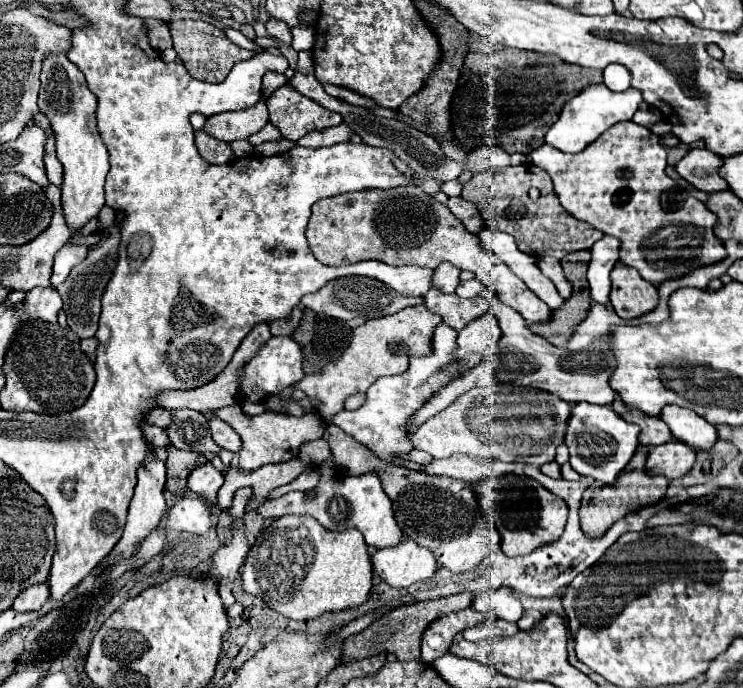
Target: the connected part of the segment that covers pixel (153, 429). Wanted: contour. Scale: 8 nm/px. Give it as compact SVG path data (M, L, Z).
M145 422L141 424L141 430L147 441L154 447L167 448L170 446L170 440L165 428L149 425Z

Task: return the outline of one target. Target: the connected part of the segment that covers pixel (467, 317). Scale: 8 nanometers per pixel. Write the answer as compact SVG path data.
M429 289L429 293L425 295L425 305L433 313L441 315L443 323L455 327L457 331L461 331L467 323L491 309L481 295L473 299L461 299L457 295L445 295L439 289Z

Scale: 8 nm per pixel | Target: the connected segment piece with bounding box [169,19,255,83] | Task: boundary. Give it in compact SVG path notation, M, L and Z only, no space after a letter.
M191 19L173 21L173 23L169 23L169 31L171 31L171 37L173 37L175 51L181 57L183 65L187 67L189 75L199 79L199 81L221 83L229 75L229 71L233 69L235 63L245 61L245 59L255 55L255 51L241 49L239 45L229 41L227 35L221 29L217 29L215 25L211 25L207 21L191 21Z

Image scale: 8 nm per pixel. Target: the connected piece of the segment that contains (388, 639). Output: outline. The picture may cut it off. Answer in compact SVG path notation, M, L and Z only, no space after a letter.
M465 591L465 593L443 597L443 599L437 599L437 601L423 601L423 603L413 603L413 605L403 605L403 607L397 607L397 609L391 609L389 613L385 613L383 617L373 621L367 629L363 629L361 633L351 635L349 639L343 641L343 645L341 645L341 663L351 663L351 661L357 661L357 659L377 655L377 653L391 653L399 661L419 659L421 633L435 619L439 619L447 613L457 613L465 607L469 607L469 605L471 605L471 593Z

